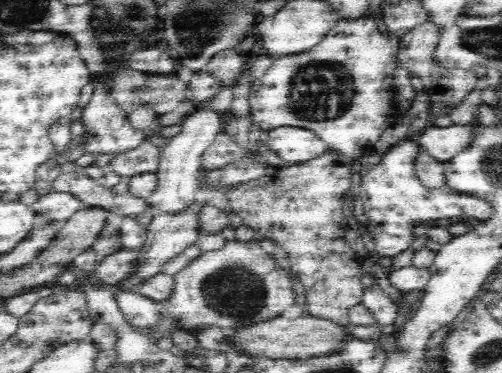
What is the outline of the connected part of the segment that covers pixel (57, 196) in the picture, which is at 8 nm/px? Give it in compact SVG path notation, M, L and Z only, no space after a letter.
M55 189L45 197L39 198L31 206L33 211L42 213L42 215L52 219L54 223L66 221L84 207L85 205L82 204L77 195Z

